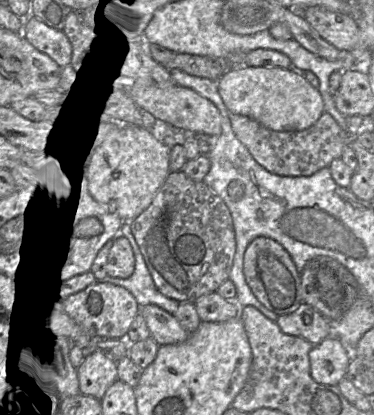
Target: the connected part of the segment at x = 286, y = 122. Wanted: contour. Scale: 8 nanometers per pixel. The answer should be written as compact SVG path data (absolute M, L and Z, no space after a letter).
M231 68L217 80L218 92L229 112L247 116L277 132L303 131L314 125L324 112L322 96L293 68Z

